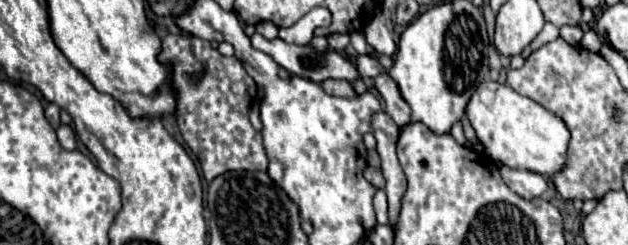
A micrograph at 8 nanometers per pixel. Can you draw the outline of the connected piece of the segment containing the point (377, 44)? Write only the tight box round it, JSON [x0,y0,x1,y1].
[365,16,397,56]

